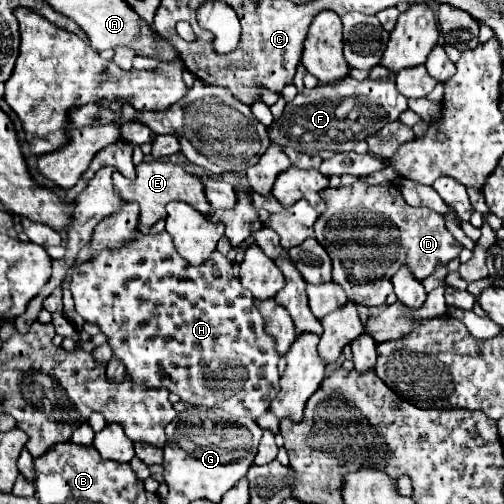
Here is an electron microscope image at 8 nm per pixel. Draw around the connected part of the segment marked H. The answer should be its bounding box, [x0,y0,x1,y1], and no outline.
[71,232,279,420]

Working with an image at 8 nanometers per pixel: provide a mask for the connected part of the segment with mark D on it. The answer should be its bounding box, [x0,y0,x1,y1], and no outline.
[315,182,464,304]

